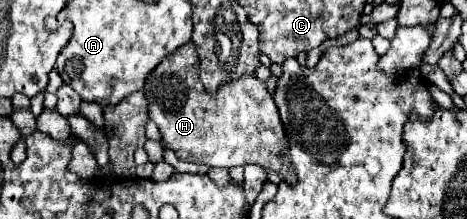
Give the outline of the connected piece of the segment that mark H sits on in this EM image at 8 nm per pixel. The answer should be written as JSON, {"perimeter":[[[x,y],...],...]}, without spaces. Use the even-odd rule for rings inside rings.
{"perimeter":[[[188,41],[164,57],[144,83],[150,119],[158,125],[164,143],[182,161],[206,163],[210,167],[256,163],[264,169],[276,171],[288,183],[296,181],[288,157],[284,127],[264,81],[254,75],[244,75],[220,85],[216,97],[212,97],[198,79],[198,65],[196,45],[194,41]]]}

